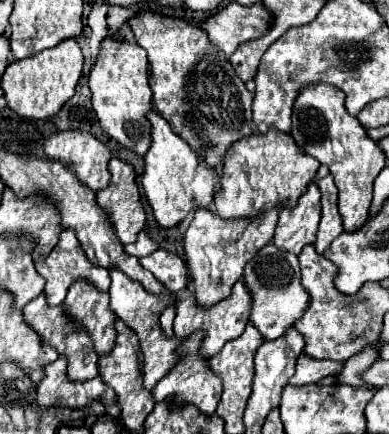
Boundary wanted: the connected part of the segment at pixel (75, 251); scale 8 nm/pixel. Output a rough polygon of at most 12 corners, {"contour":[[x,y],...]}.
{"contour":[[71,229],[35,269],[45,279],[47,305],[63,303],[67,289],[87,277],[109,289],[109,271],[87,261]]}

